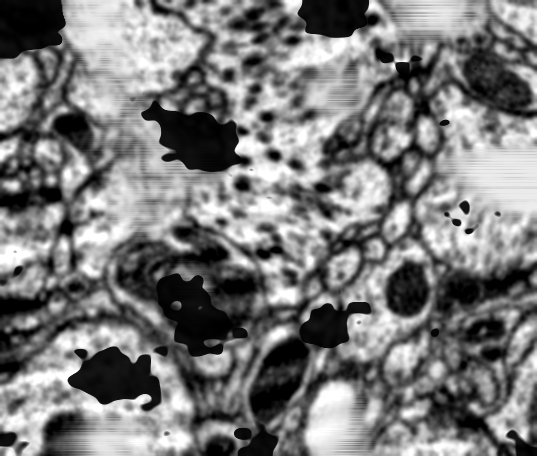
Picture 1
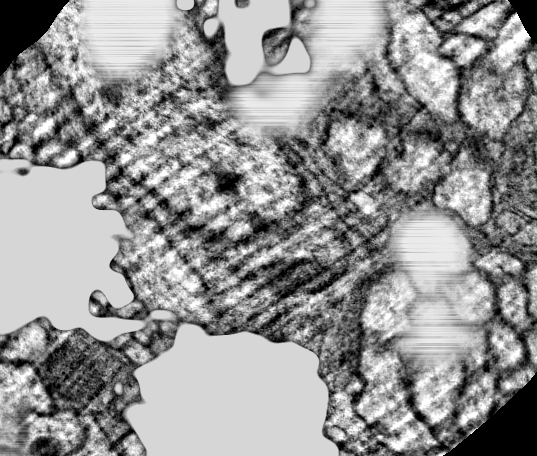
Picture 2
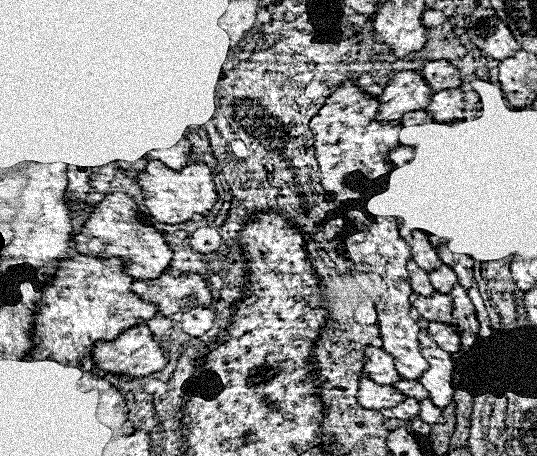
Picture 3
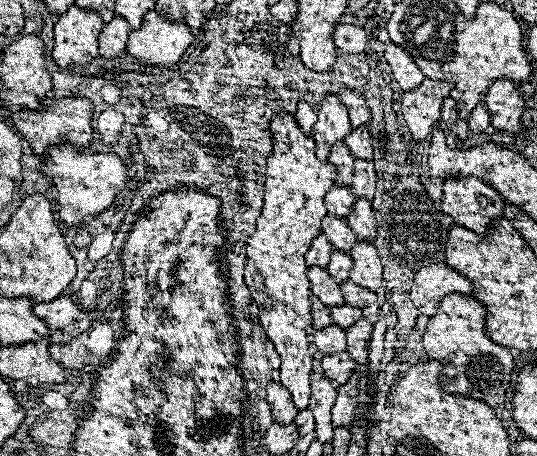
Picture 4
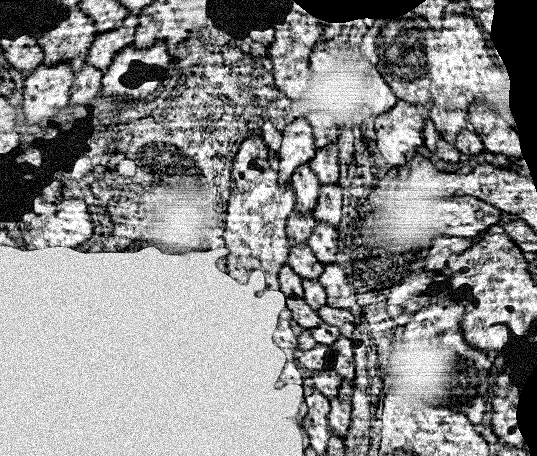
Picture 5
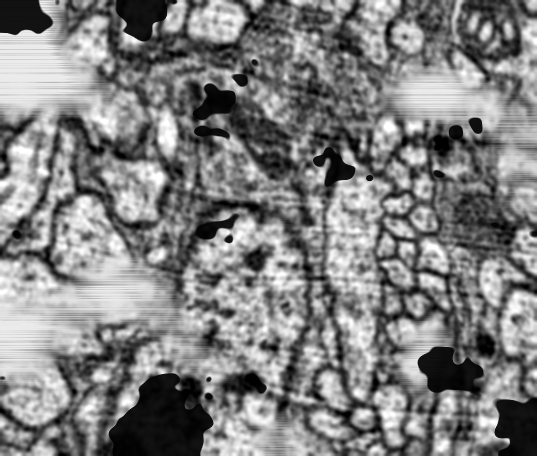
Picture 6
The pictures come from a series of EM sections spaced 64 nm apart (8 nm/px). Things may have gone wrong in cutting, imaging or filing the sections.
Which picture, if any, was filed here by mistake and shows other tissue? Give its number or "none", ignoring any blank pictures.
1

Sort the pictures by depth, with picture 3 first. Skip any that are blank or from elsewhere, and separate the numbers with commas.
3, 5, 4, 6, 2

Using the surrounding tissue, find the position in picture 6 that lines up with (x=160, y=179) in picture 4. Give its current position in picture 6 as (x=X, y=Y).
(x=217, y=199)

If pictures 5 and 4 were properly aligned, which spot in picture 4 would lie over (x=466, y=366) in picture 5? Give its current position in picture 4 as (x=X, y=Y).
(x=491, y=362)

